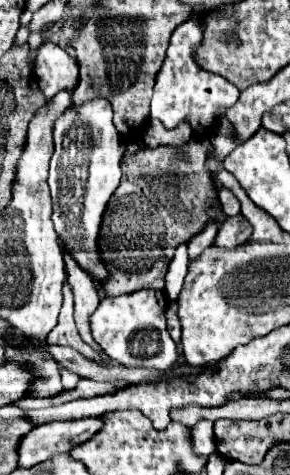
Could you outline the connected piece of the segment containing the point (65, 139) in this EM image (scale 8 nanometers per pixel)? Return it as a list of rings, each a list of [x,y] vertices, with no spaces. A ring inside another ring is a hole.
[[[106,98],[86,100],[80,106],[70,106],[54,122],[54,154],[50,160],[48,186],[54,204],[54,226],[62,242],[68,242],[76,262],[90,272],[96,284],[100,284],[108,272],[100,260],[96,238],[102,222],[102,214],[112,192],[120,184],[120,160],[126,152],[124,138],[118,134],[112,122],[112,108]]]

